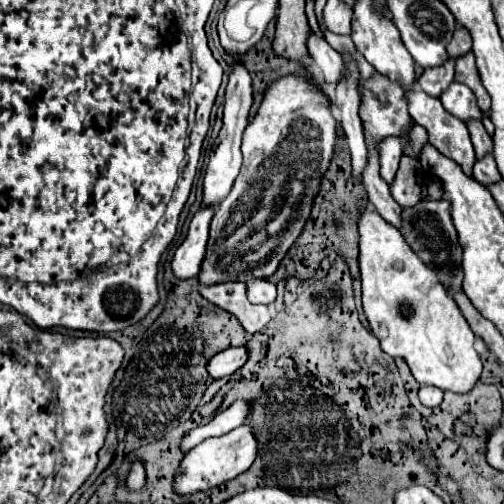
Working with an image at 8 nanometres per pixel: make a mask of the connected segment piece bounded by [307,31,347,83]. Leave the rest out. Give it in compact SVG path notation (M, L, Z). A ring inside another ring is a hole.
M311 31L307 49L309 49L309 55L313 57L315 65L319 65L321 73L325 75L325 81L327 83L339 83L341 77L347 73L343 57L323 37L313 35L313 31Z

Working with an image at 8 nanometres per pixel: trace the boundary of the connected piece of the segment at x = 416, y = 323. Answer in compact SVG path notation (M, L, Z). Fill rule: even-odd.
M363 211L359 235L363 311L383 351L391 357L405 359L421 385L433 385L461 395L473 391L483 369L473 347L475 333L443 285L437 283L435 273L407 247L399 229L387 223L377 211Z

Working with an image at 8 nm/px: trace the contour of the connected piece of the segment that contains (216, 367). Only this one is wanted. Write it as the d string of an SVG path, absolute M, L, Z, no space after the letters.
M231 347L231 349L217 353L213 359L209 359L209 363L205 367L207 367L207 373L211 379L221 379L225 375L235 373L239 367L243 367L245 361L247 361L247 349Z

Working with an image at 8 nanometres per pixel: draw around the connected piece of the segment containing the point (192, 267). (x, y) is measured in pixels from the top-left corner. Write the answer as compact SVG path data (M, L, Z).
M199 209L195 217L191 219L189 231L185 241L177 247L173 261L171 261L171 271L177 279L189 279L199 273L199 265L205 255L205 245L209 237L209 223L213 217L213 209Z

